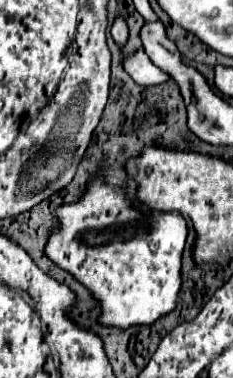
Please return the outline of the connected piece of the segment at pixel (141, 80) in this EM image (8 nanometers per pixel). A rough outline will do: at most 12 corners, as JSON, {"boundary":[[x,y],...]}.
{"boundary":[[144,50],[124,58],[124,70],[140,86],[160,86],[170,76]]}

